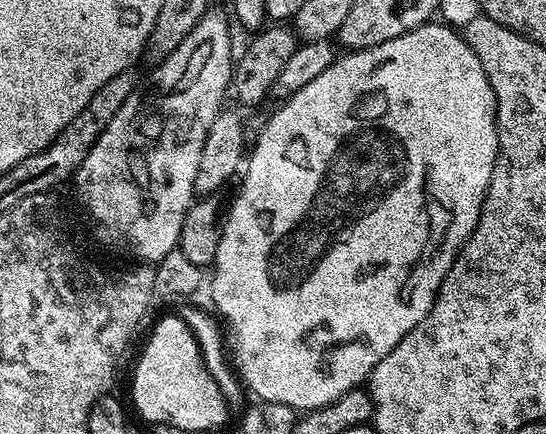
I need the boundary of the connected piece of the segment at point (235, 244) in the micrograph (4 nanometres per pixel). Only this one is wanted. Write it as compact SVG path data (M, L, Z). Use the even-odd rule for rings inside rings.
M424 24L393 40L385 40L385 44L336 57L335 63L325 68L317 80L309 80L305 88L286 99L280 105L283 107L268 120L259 139L256 142L254 139L253 149L245 162L239 195L231 211L228 214L226 211L221 226L210 273L211 302L219 309L217 314L220 319L228 318L227 324L225 322L225 342L234 369L246 389L251 394L255 393L256 399L280 402L297 412L306 412L320 410L345 392L356 389L362 378L364 381L365 371L369 372L378 362L385 360L385 356L389 356L389 352L393 352L393 348L397 348L404 336L431 310L439 285L477 224L499 155L495 93L485 76L485 68L481 68L481 60L473 48L469 48L462 33L446 24L435 25Z

